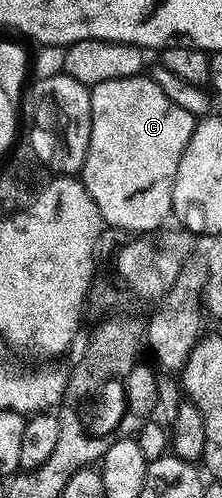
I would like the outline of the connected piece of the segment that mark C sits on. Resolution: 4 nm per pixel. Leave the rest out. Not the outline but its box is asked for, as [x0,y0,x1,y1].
[81,74,197,234]

